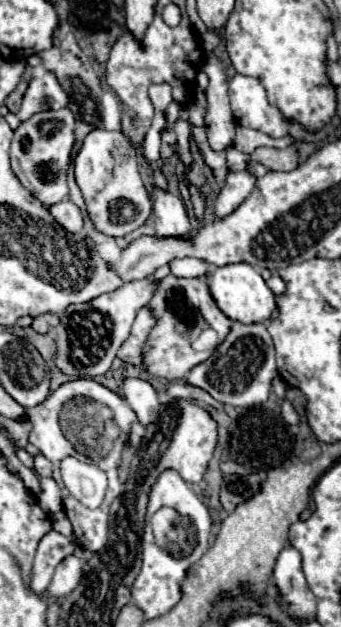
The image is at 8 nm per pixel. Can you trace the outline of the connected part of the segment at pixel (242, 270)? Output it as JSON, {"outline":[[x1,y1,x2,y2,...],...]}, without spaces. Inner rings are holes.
{"outline":[[241,262,241,264,221,266,209,276,207,282,209,282,211,296,217,302,219,310,235,322,255,324,255,322,263,322,263,320,271,318,271,314,275,312,275,294,267,288,265,280,251,264]]}

